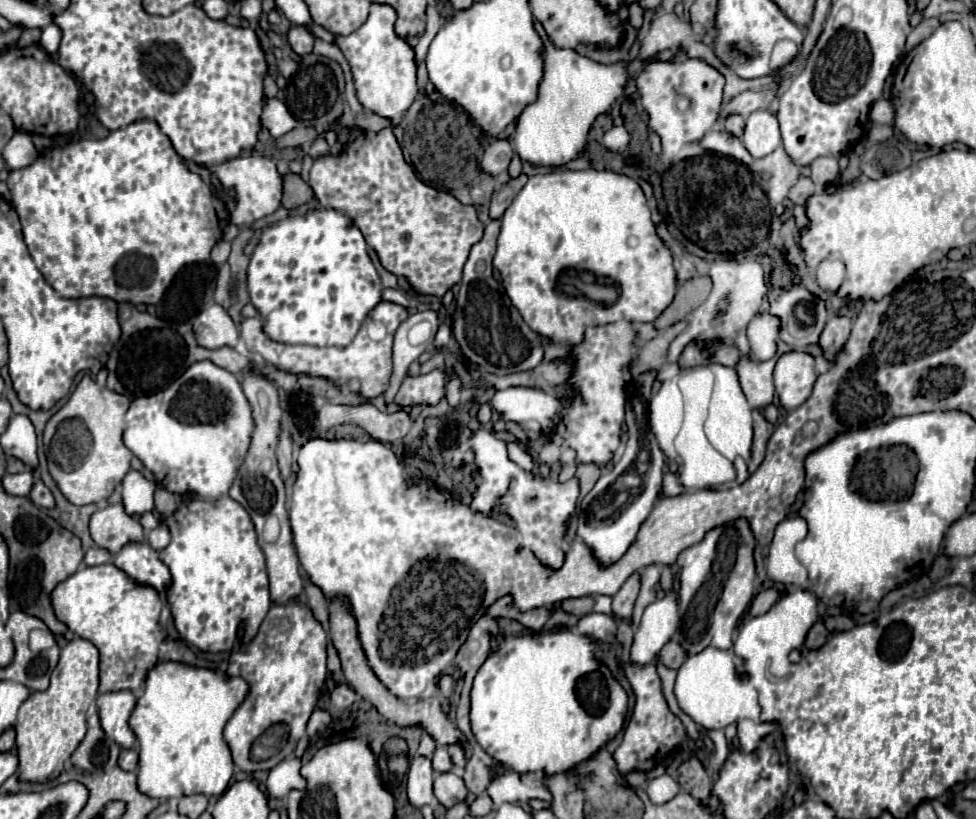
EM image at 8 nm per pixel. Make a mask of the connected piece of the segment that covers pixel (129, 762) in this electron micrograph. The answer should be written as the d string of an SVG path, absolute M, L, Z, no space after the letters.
M134 744L134 748L124 748L120 752L118 766L122 770L136 770L136 766L138 766L138 746L136 744Z

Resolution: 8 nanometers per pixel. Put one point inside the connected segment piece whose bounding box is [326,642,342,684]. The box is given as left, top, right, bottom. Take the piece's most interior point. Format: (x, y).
(333, 663)

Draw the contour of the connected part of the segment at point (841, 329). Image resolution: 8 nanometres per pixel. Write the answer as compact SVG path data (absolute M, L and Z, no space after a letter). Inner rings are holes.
M846 316L834 318L830 324L824 326L822 336L820 336L820 342L818 342L818 346L824 352L824 358L838 356L838 352L844 348L846 340L850 336L850 328L852 328L852 322Z

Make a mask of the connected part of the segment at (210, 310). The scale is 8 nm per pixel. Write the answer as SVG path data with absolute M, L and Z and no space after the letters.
M208 304L194 318L194 334L200 346L204 348L236 348L240 336L238 326L232 322L230 314L220 304Z

